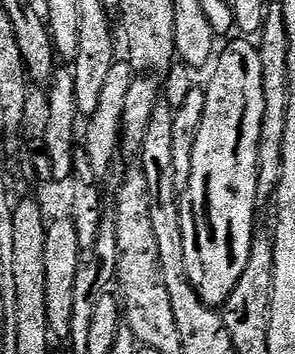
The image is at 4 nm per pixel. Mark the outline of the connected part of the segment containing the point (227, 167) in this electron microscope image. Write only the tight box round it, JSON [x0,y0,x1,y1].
[180,37,266,308]

